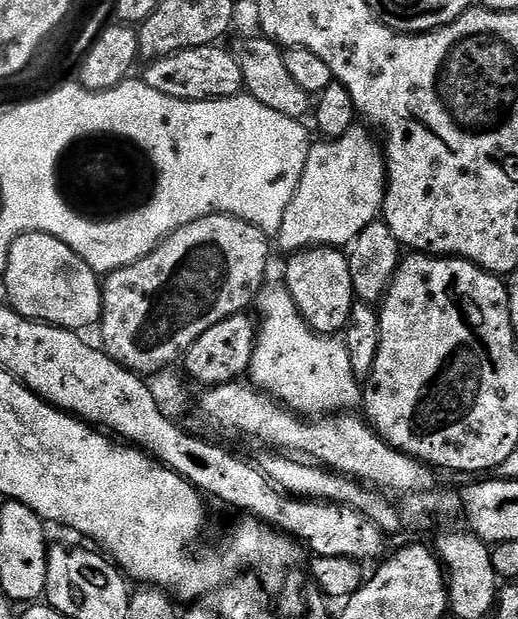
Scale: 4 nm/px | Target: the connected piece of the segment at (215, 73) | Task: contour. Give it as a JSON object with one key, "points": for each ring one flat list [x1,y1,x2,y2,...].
{"points":[[223,45,175,51,164,59,150,60,146,66,147,72,142,72,141,78,149,85,149,89,157,89,157,93,181,101,228,99,244,90,238,58,232,52,230,55]]}

